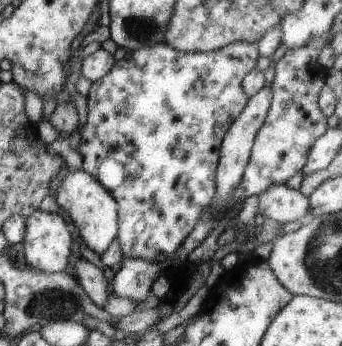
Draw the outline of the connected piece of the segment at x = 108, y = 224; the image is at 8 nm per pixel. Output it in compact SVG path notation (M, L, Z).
M83 169L69 171L57 190L57 204L69 212L79 236L90 248L101 256L118 235L118 204L116 198L91 174Z

